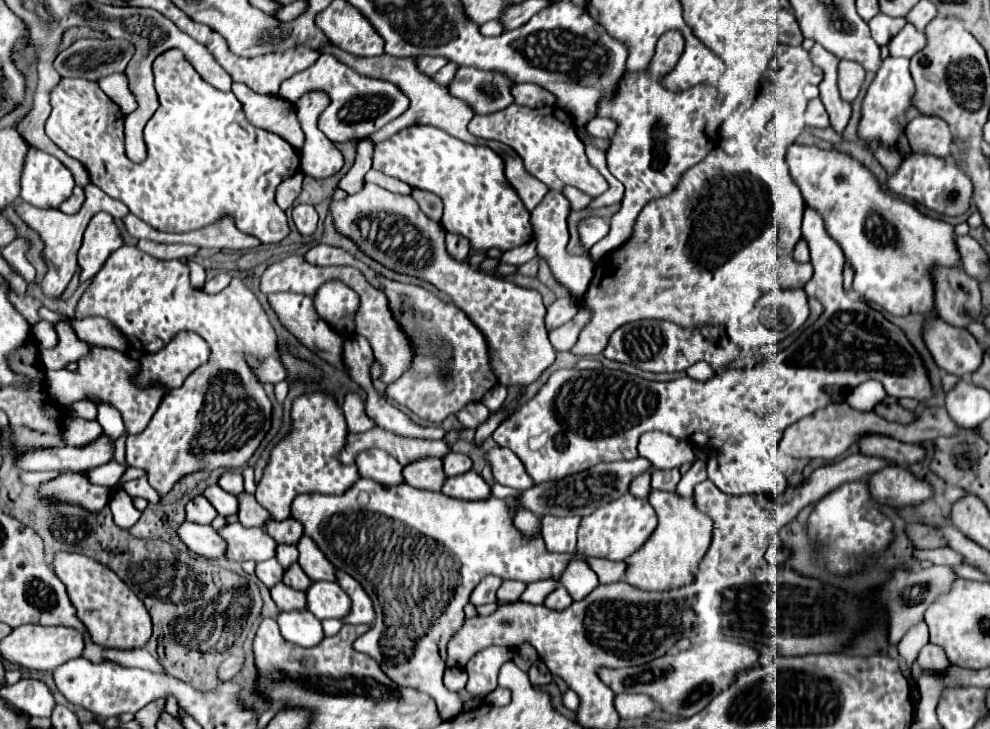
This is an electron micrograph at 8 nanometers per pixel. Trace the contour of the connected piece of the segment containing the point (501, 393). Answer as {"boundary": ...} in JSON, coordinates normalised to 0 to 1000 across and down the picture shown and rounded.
{"boundary":[[[502,527],[500,532],[496,532],[496,535],[488,543],[486,551],[488,551],[496,565],[500,565],[500,562],[506,560],[506,554],[510,551],[510,546],[512,546],[512,532],[506,529],[506,527]]]}

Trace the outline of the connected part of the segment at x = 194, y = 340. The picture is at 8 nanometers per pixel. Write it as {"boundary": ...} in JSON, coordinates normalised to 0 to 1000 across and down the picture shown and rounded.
{"boundary":[[[181,455],[165,480],[142,488],[142,508],[138,524],[151,529],[163,524],[169,532],[181,532],[185,521],[211,491],[209,469],[201,458]]]}

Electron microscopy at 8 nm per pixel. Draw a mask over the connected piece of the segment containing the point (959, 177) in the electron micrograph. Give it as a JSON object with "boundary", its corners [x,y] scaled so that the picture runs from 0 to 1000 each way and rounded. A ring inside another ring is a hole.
{"boundary":[[[916,214],[910,225],[910,230],[898,241],[896,255],[900,263],[906,269],[936,283],[938,288],[944,288],[955,296],[969,296],[979,288],[979,274],[983,263],[983,252],[979,241],[965,225],[965,222],[955,222],[953,217],[944,214]]]}

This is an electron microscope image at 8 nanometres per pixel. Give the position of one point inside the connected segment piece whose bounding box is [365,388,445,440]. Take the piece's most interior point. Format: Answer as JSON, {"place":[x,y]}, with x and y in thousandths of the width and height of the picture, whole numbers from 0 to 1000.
{"place":[389,569]}

